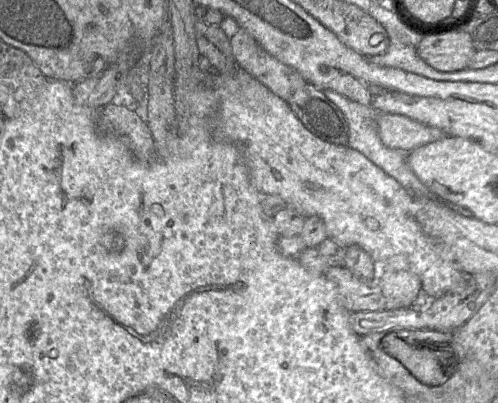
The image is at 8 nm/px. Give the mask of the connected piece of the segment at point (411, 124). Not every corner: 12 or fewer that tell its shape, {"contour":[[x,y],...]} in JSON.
{"contour":[[380,114],[386,147],[412,151],[446,136],[438,128]]}

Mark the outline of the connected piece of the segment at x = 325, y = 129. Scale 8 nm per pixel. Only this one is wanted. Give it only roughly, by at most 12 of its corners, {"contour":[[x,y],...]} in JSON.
{"contour":[[306,84],[287,103],[312,134],[347,146],[348,123]]}

